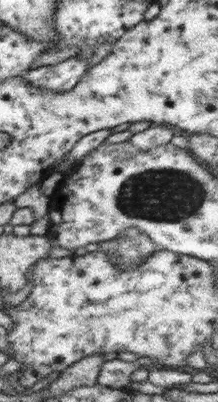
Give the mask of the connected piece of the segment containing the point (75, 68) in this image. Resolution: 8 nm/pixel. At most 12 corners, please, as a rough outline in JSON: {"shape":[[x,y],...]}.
{"shape":[[68,58],[28,69],[34,87],[70,91],[87,72],[90,59]]}

